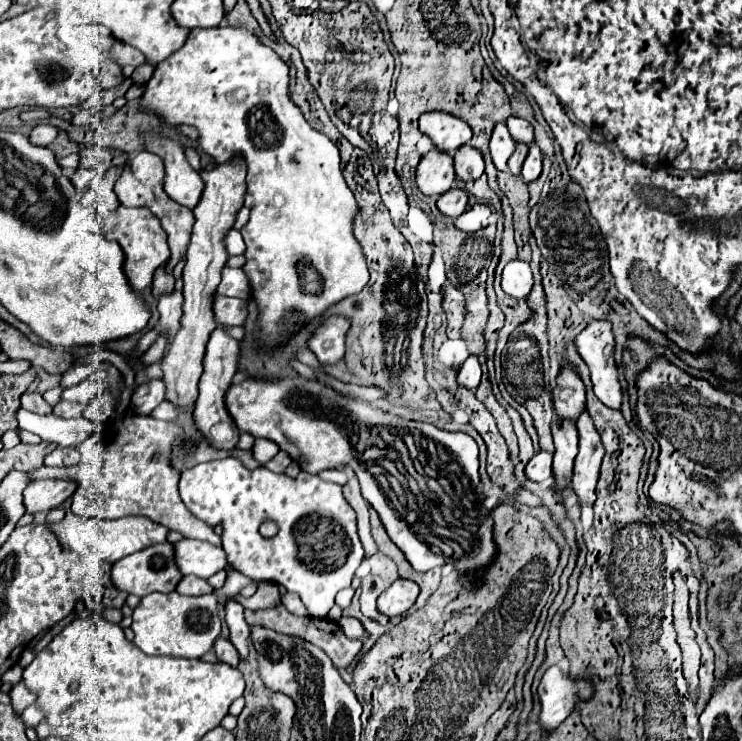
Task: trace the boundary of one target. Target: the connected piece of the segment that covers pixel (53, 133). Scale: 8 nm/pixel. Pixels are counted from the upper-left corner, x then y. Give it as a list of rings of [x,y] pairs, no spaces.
[[[36,125],[30,133],[30,141],[36,141],[36,145],[50,145],[58,137],[58,127],[54,125]]]

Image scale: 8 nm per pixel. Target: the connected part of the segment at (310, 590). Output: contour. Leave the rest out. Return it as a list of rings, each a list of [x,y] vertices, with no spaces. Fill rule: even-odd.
[[[229,456],[186,469],[180,477],[180,497],[198,519],[212,527],[222,525],[222,549],[234,569],[240,569],[240,573],[252,579],[276,581],[288,591],[298,593],[312,617],[328,615],[334,607],[336,593],[350,587],[354,573],[364,559],[364,549],[356,533],[356,513],[344,499],[342,487],[338,483],[322,481],[318,475],[300,471],[300,475],[292,479],[286,473],[272,473],[264,465],[255,470],[246,469],[238,459]],[[264,521],[274,521],[278,525],[278,533],[272,539],[262,537],[259,532]]]

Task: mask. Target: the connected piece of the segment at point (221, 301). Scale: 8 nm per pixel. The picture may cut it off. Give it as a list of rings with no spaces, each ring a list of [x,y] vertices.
[[[216,293],[216,297],[212,299],[212,311],[216,321],[226,325],[242,325],[246,319],[246,307],[248,301],[236,297],[224,297],[220,293]]]

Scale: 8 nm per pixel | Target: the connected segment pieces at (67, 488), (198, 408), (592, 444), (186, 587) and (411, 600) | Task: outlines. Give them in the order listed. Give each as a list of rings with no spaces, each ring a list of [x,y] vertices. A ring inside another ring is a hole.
[[[42,479],[32,481],[24,489],[24,507],[28,513],[50,511],[62,505],[76,491],[76,483],[62,479]]]
[[[216,327],[210,333],[210,339],[206,343],[206,355],[204,355],[204,373],[202,373],[200,385],[198,385],[198,399],[192,409],[192,419],[194,419],[196,429],[204,435],[208,445],[212,445],[214,449],[220,449],[220,451],[236,449],[236,443],[240,439],[240,431],[236,429],[236,423],[232,421],[230,413],[224,407],[224,397],[232,385],[232,375],[236,373],[238,351],[240,351],[238,341],[232,339],[230,335],[226,335],[224,329]]]
[[[588,413],[580,415],[576,427],[578,427],[578,439],[580,439],[580,453],[576,455],[576,463],[574,463],[572,489],[578,495],[580,505],[594,505],[604,447]]]
[[[194,575],[184,577],[180,583],[182,583],[182,587],[178,591],[180,595],[204,595],[204,593],[212,593],[212,587],[204,579],[198,579]],[[202,587],[204,587],[204,593],[202,593]]]
[[[398,579],[378,597],[378,611],[384,613],[386,617],[406,615],[408,609],[416,603],[418,593],[420,589],[414,581]]]

